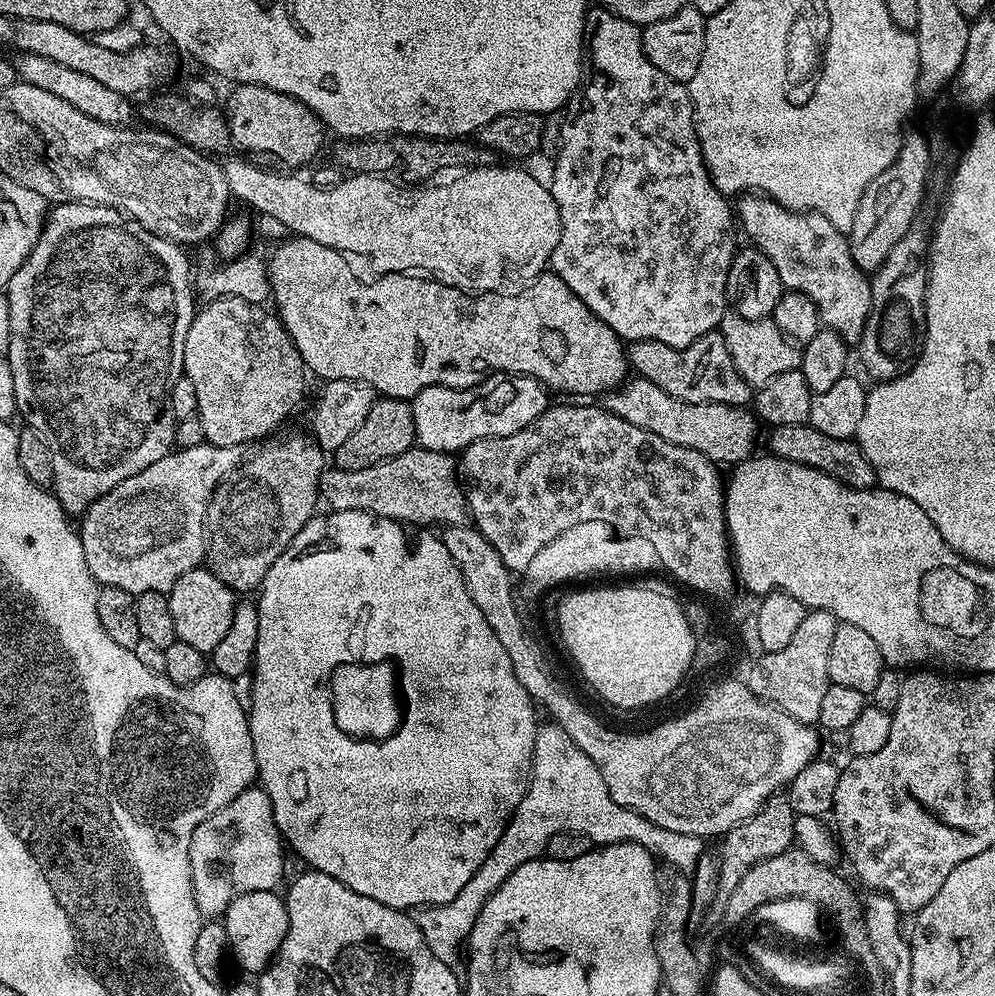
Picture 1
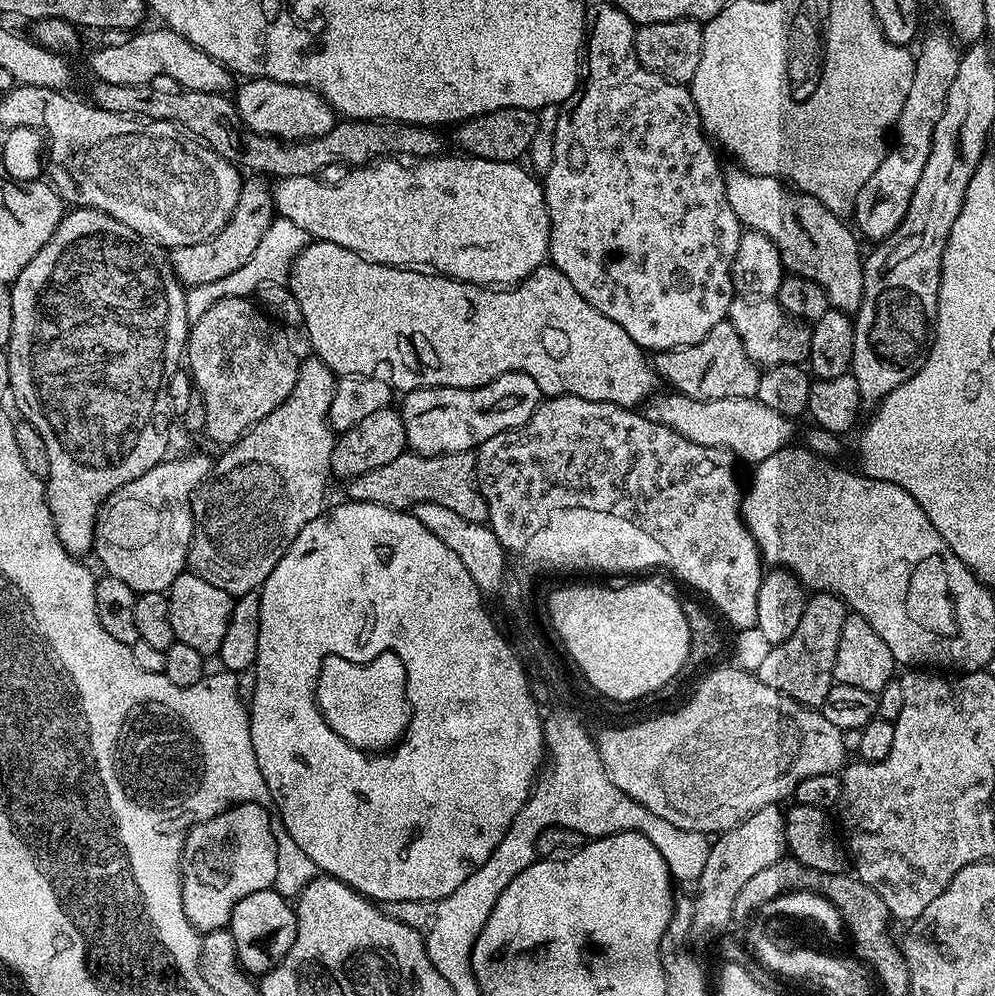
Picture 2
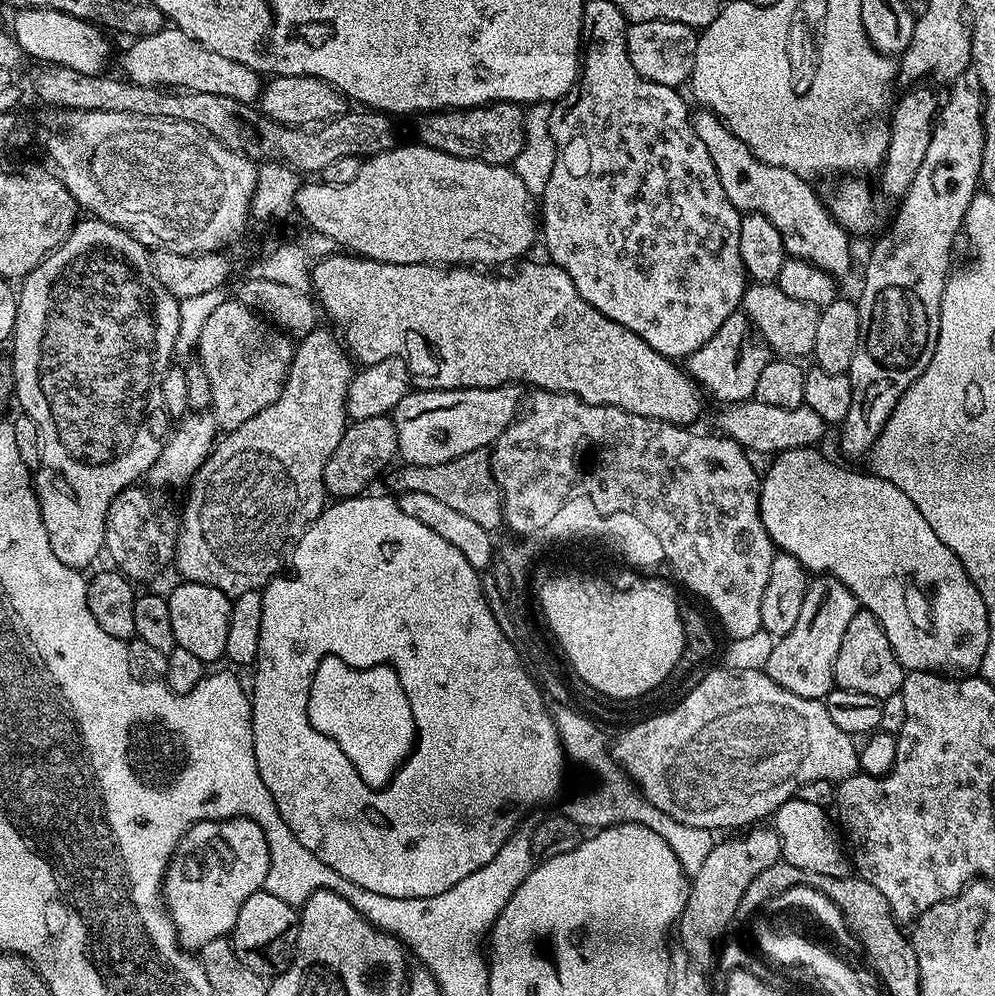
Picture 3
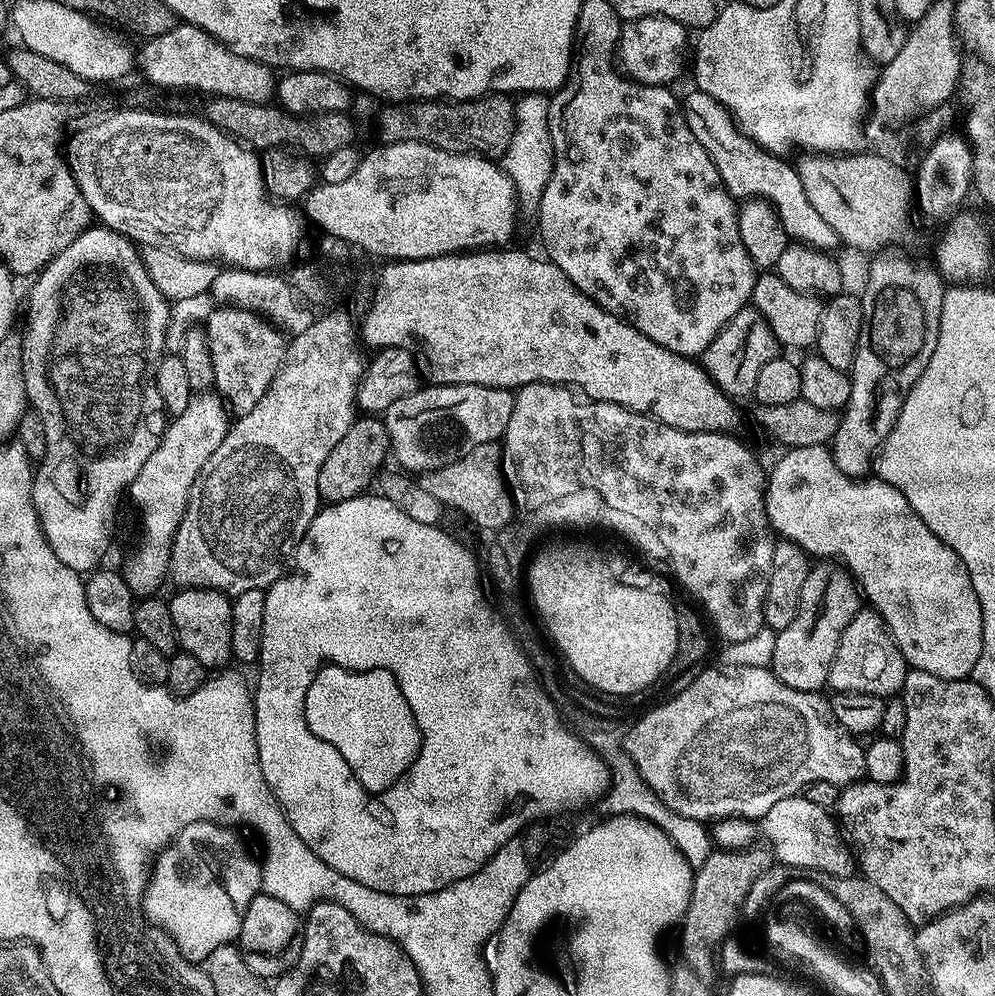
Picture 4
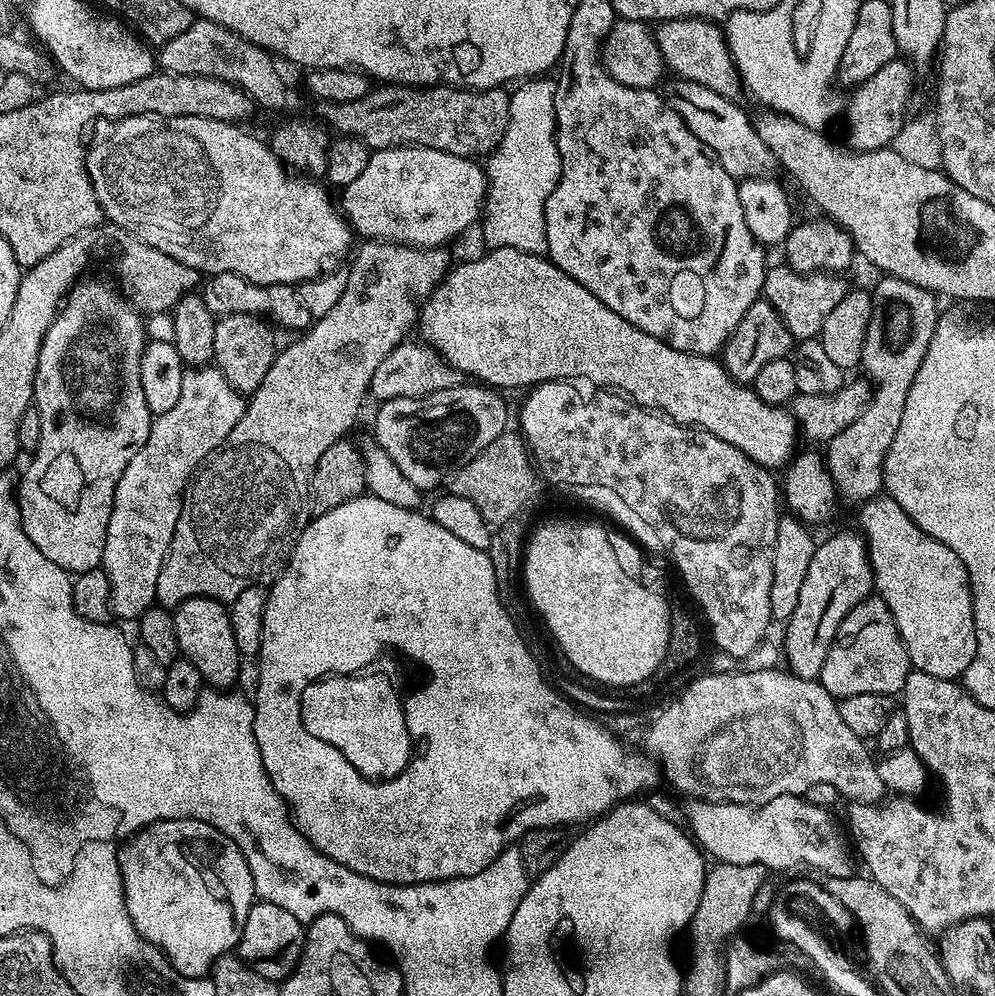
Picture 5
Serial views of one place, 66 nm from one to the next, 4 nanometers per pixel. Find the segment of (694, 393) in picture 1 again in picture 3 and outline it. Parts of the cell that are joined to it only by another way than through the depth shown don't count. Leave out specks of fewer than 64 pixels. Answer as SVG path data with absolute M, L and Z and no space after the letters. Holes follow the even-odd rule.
M737 310L718 326L714 338L702 342L698 350L686 357L686 371L705 393L725 405L739 404L755 397L758 374L762 374L770 359L770 349L760 339L743 311ZM708 391L708 392L707 392Z

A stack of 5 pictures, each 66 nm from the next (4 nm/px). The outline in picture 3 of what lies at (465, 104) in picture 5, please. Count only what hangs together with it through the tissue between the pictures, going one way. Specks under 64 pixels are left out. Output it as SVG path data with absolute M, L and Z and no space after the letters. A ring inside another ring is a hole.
M497 102L477 108L446 108L421 115L415 139L427 148L442 150L451 156L481 160L487 164L511 165L524 145L525 109L519 104Z

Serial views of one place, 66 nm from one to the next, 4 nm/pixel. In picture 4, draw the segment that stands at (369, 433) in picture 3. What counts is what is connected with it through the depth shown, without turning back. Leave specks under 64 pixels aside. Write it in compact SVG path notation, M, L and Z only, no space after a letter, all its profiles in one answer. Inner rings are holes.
M357 418L352 421L350 430L342 434L338 446L326 454L326 462L322 462L322 470L318 470L318 494L325 505L341 504L353 500L356 496L365 495L373 487L380 463L384 455L389 455L388 435L384 429L384 421L380 418Z

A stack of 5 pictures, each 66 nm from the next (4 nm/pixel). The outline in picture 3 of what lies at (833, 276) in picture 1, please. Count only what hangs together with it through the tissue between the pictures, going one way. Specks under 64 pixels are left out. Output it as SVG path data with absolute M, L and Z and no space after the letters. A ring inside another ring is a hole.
M693 111L690 119L698 138L710 150L710 162L718 170L726 198L741 214L754 214L770 218L782 236L785 253L797 260L805 260L827 272L829 276L843 278L852 268L852 248L848 245L849 233L828 213L825 203L814 196L809 181L782 166L762 162L727 128L714 113Z

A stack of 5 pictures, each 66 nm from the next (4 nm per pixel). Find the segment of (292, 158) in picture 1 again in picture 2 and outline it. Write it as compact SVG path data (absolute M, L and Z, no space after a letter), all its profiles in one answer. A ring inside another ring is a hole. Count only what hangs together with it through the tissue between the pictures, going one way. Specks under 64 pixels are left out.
M248 78L243 81L240 89L235 89L234 103L242 122L251 132L257 132L263 136L273 136L275 140L287 140L295 142L298 140L312 140L316 136L324 136L338 122L338 113L321 98L314 90L306 86L294 86L286 82L274 82L263 78Z

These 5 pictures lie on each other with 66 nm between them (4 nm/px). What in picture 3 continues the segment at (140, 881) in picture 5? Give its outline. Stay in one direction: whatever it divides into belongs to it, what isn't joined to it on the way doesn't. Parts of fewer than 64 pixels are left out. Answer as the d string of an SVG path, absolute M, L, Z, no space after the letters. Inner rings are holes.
M238 816L234 820L203 820L193 824L172 852L162 889L166 911L176 927L181 948L199 950L210 942L225 939L231 933L234 922L238 922L238 910L242 910L242 902L246 902L250 894L263 889L269 866L270 854L266 834L259 824L255 824L248 817Z

